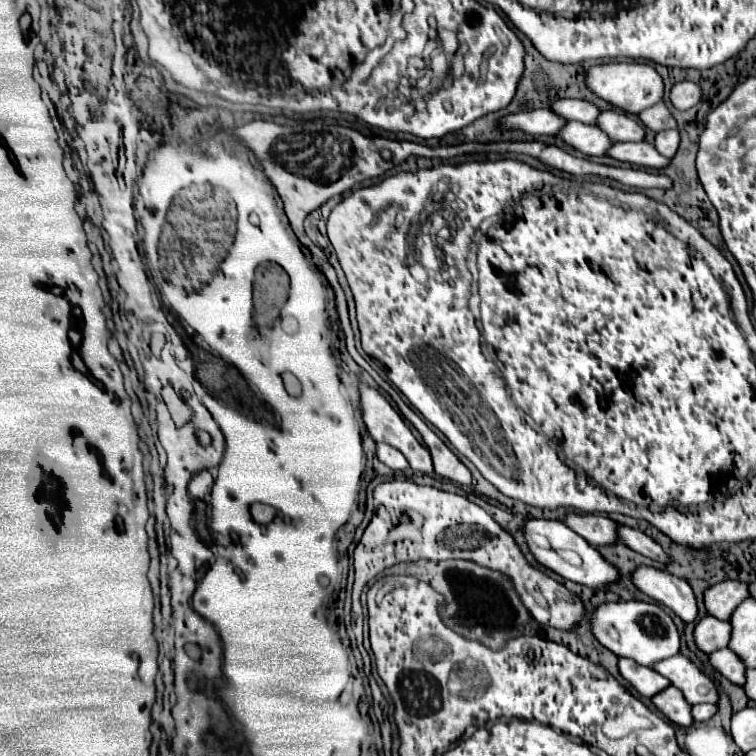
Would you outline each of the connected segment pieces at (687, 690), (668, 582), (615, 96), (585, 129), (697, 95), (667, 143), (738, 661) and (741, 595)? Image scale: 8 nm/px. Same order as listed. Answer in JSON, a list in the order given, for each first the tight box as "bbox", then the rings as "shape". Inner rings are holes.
[{"bbox":[652,654,718,704],"shape":[[[676,654],[664,662],[656,662],[652,666],[662,676],[666,676],[672,686],[682,690],[684,698],[692,704],[718,704],[718,688],[710,676],[706,676],[688,656]]]},{"bbox":[632,566,698,624],"shape":[[[640,566],[634,572],[632,582],[638,590],[654,598],[656,602],[670,608],[676,616],[680,616],[686,624],[694,622],[698,616],[696,594],[690,584],[682,578],[672,576],[666,570],[656,570],[650,566]]]},{"bbox":[586,62,664,114],"shape":[[[616,62],[616,64],[604,64],[594,66],[588,70],[586,86],[600,98],[612,102],[618,108],[624,108],[626,112],[640,114],[642,110],[662,102],[664,98],[664,80],[658,74],[658,70],[652,64],[640,64],[640,62]]]},{"bbox":[558,122,616,156],"shape":[[[568,122],[568,126],[564,126],[564,130],[558,136],[566,144],[574,146],[576,150],[588,156],[604,156],[616,144],[596,124],[582,124],[582,122]]]},{"bbox":[670,80,702,110],"shape":[[[682,80],[672,88],[670,100],[678,110],[690,110],[692,106],[696,106],[702,100],[702,88],[696,82]]]},{"bbox":[654,130,680,158],"shape":[[[662,130],[656,134],[656,140],[654,140],[654,146],[656,150],[660,150],[660,154],[672,158],[680,146],[680,132],[678,130]]]},{"bbox":[710,648,746,684],"shape":[[[724,648],[724,650],[716,650],[710,654],[710,662],[712,666],[724,674],[730,682],[734,684],[744,684],[746,682],[746,664],[742,662],[742,658],[732,652],[730,648]]]},{"bbox":[704,580,750,620],"shape":[[[724,580],[704,592],[704,604],[708,614],[720,620],[728,620],[746,598],[750,598],[750,590],[748,584],[740,580]]]}]

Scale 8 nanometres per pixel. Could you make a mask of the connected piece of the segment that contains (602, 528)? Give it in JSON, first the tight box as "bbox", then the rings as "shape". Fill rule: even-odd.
{"bbox":[564,514,618,548],"shape":[[[568,514],[564,524],[588,540],[594,548],[618,544],[618,524],[606,516],[596,514]]]}

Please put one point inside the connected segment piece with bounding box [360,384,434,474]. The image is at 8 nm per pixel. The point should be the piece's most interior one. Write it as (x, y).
(385, 425)

